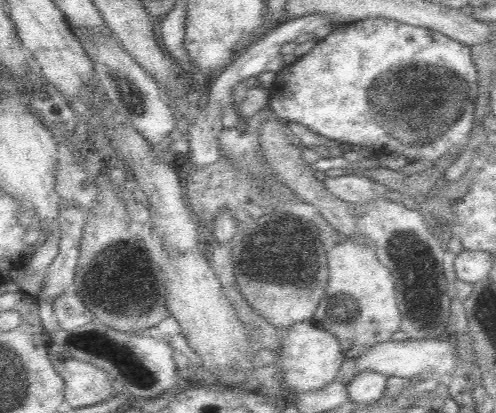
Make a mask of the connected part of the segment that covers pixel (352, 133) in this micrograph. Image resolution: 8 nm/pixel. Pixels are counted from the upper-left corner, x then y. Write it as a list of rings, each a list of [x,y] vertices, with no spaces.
[[[364,18],[364,20],[356,20],[350,24],[340,24],[340,28],[332,30],[332,34],[328,34],[324,40],[320,40],[316,44],[316,48],[312,52],[308,52],[306,56],[298,58],[294,64],[284,66],[278,76],[274,86],[268,90],[272,96],[270,108],[274,112],[276,118],[280,118],[286,124],[302,124],[306,126],[310,132],[326,138],[328,142],[340,142],[340,144],[348,144],[348,146],[362,146],[368,148],[370,152],[382,152],[384,156],[404,156],[406,160],[424,160],[424,162],[432,162],[436,164],[438,160],[442,160],[442,156],[448,156],[452,150],[462,150],[470,144],[470,136],[474,130],[474,106],[478,102],[480,96],[480,86],[478,86],[478,70],[472,56],[472,48],[464,46],[456,40],[450,40],[448,36],[428,30],[428,28],[418,28],[418,26],[410,26],[410,24],[398,24],[396,20],[390,18]]]

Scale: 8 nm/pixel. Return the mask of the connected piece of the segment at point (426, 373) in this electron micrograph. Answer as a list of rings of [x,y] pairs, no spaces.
[[[426,338],[426,340],[388,340],[388,342],[380,342],[372,348],[368,348],[364,354],[360,354],[356,358],[356,368],[360,372],[364,370],[372,370],[372,372],[380,372],[388,378],[392,376],[400,376],[400,378],[410,378],[410,380],[418,380],[430,388],[440,388],[448,384],[448,378],[452,376],[452,372],[456,370],[456,354],[454,354],[454,340],[448,338]]]

